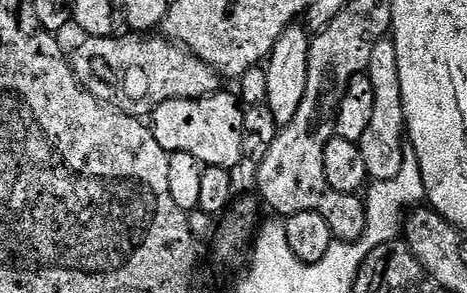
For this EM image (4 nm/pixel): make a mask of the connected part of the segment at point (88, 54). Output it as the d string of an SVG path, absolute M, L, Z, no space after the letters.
M125 36L85 37L82 45L71 53L73 74L94 97L104 98L104 93L109 89L111 96L121 100L120 112L128 113L129 116L138 119L145 119L171 99L199 99L200 97L211 97L218 92L219 74L204 61L198 60L192 53L165 39L144 41L141 37Z

